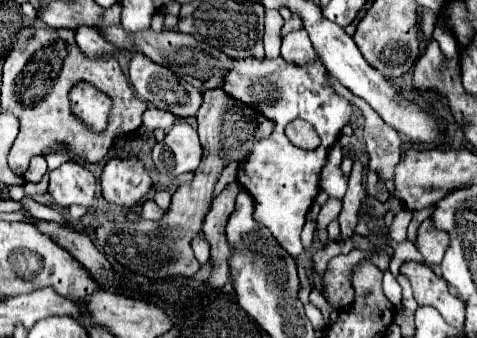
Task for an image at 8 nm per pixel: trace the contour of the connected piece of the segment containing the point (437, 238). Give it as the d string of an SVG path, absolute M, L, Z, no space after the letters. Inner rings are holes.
M426 219L420 229L418 229L418 239L416 239L418 251L424 255L428 265L438 265L444 257L444 251L448 247L448 231L440 231L434 227L430 219Z

